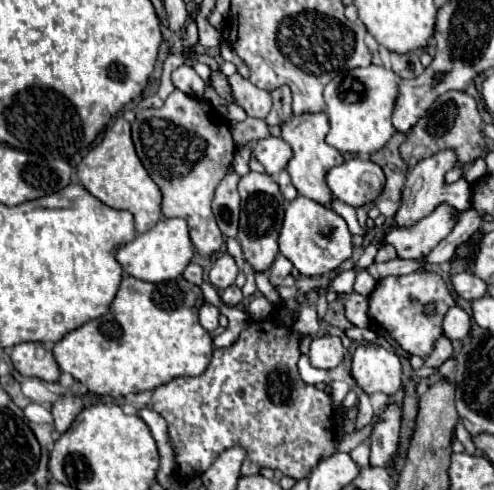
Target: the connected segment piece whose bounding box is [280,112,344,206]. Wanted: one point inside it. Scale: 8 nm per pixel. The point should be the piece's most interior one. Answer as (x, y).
(312, 158)

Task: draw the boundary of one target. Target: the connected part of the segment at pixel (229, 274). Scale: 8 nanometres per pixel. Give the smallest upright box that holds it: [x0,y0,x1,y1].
[210,254,238,290]

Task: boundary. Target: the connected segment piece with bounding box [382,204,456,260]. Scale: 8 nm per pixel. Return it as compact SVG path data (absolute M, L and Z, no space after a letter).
M442 204L430 216L416 222L412 228L400 228L388 232L384 236L382 246L394 245L400 258L412 258L412 260L426 258L434 250L434 246L438 246L454 228L456 220L452 218L452 212L454 208Z

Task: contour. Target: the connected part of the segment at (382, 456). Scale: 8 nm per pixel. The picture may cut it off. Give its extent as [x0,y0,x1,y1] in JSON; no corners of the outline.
[372,404,402,468]

